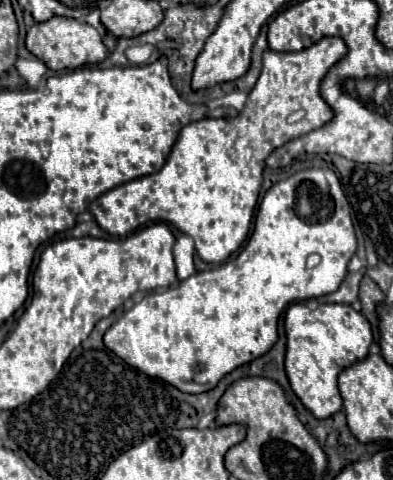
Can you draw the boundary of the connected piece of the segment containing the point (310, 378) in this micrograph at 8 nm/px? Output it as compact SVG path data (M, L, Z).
M292 304L286 310L284 326L288 336L286 372L292 390L316 418L330 418L342 410L338 374L368 356L370 344L374 342L372 326L362 312L356 312L348 304L320 304L316 308Z

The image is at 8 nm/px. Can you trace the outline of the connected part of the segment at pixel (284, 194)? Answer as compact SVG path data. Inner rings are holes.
M308 168L274 184L262 198L254 232L244 250L214 270L196 272L178 286L146 294L122 318L108 328L104 344L126 364L148 376L160 378L182 392L202 394L212 390L226 374L266 354L278 340L278 318L292 302L336 292L346 276L350 258L356 254L356 234L350 204L338 176L328 168ZM194 382L204 386L180 386Z

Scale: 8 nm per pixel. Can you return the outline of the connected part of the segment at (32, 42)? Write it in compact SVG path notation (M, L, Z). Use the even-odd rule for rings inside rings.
M50 18L46 22L34 24L26 34L26 48L50 70L74 70L86 64L98 64L108 54L102 44L102 36L96 32L96 28L70 18Z

